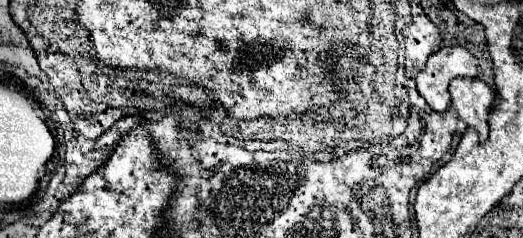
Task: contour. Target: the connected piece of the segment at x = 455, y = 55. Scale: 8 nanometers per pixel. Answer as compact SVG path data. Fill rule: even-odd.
M445 47L445 49L429 55L425 69L417 75L417 89L433 111L443 113L449 105L449 83L451 83L451 79L455 79L455 77L477 77L477 67L479 67L479 63L469 51L465 51L461 47Z

